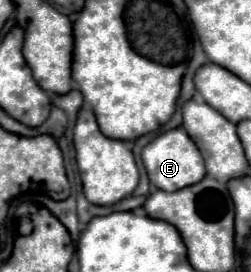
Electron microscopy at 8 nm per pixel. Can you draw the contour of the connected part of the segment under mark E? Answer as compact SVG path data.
M182 127L164 131L158 137L154 137L142 149L142 163L146 167L146 173L148 173L150 183L154 187L162 189L162 191L178 191L178 189L184 189L188 185L198 183L206 175L204 159L200 157L200 151L196 149L196 145L192 145L192 139L188 137L188 133L184 133Z

